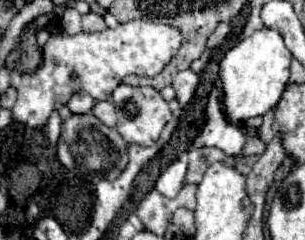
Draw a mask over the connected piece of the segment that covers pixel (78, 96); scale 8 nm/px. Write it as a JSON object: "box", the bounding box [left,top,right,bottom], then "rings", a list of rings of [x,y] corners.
{"box":[68,91,94,113],"rings":[[[84,91],[74,93],[68,101],[68,109],[72,113],[86,113],[86,111],[92,111],[92,107],[94,107],[94,99]]]}

